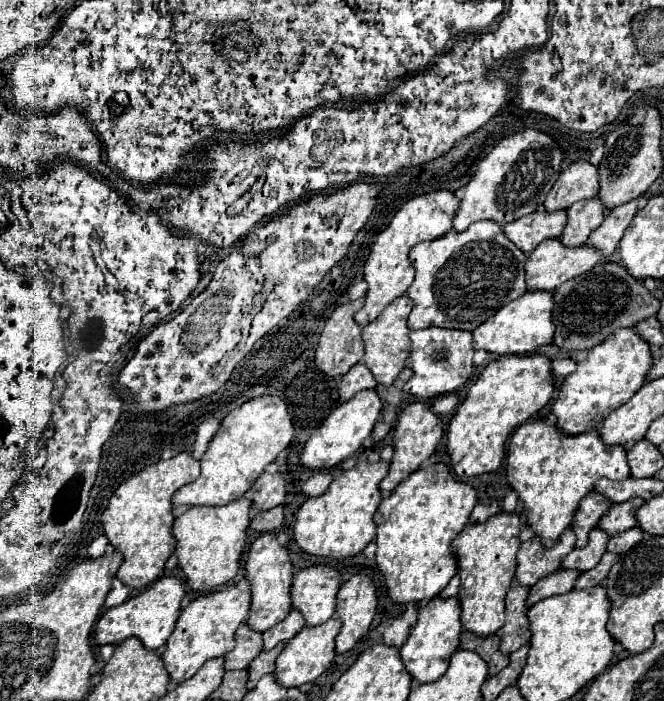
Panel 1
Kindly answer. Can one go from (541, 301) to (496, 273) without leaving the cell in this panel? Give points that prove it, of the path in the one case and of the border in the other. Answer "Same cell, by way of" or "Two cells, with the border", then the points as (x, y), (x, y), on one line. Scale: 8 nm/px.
Two cells, with the border (472, 332), (484, 321), (491, 319), (496, 314), (496, 311), (505, 307), (508, 303), (519, 299), (528, 290)

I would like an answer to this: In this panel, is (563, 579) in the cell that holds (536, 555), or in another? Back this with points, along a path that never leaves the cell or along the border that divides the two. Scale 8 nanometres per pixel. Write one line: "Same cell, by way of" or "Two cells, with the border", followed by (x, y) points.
Two cells, with the border (531, 586), (534, 586), (537, 582), (540, 582), (540, 579), (555, 573), (561, 568)

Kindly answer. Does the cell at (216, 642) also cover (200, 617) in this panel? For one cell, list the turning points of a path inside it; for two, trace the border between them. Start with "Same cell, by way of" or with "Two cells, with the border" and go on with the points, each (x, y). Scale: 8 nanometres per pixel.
Same cell, by way of (202, 636)

